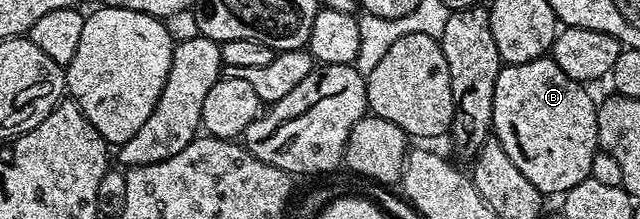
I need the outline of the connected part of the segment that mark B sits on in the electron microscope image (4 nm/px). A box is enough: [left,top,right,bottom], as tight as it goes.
[492,58,599,194]

